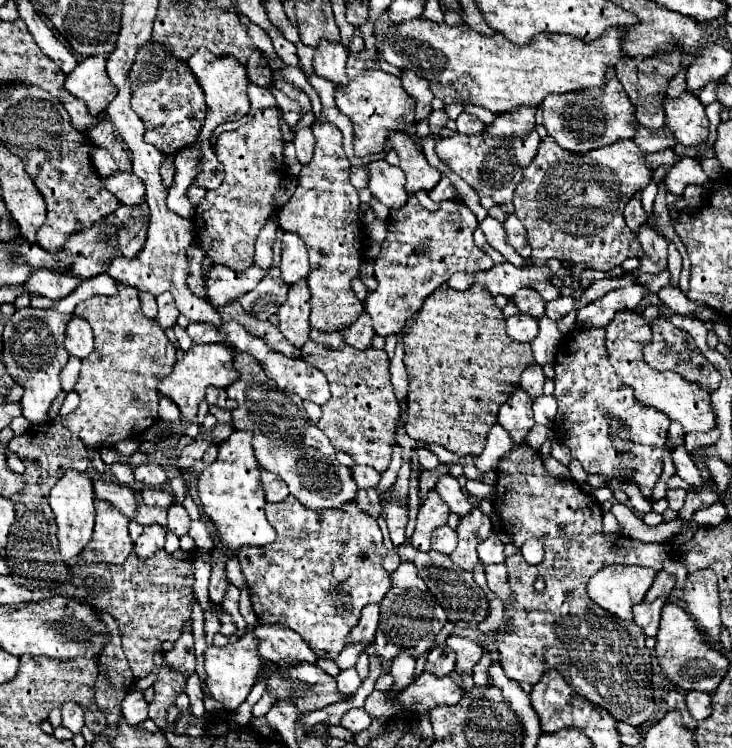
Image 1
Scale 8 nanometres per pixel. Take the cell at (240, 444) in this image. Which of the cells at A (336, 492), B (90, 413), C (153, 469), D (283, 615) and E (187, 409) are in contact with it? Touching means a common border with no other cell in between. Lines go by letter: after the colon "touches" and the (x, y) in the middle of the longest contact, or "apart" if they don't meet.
A: touches (251, 445)
B: apart
C: apart
D: touches (270, 524)
E: apart

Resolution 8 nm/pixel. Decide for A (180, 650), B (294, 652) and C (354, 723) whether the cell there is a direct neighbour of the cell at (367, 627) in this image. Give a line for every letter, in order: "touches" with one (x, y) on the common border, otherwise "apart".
A: apart
B: apart
C: apart

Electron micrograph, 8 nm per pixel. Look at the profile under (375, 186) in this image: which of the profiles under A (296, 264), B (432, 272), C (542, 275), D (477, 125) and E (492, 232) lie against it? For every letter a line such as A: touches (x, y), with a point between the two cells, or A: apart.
A: apart
B: touches (402, 205)
C: apart
D: apart
E: apart

